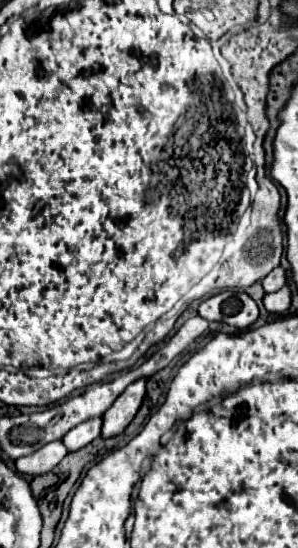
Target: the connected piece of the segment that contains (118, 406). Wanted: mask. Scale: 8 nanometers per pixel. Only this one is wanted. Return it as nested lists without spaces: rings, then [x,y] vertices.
[[[145,379],[131,383],[131,387],[127,387],[119,395],[119,399],[103,415],[103,427],[101,427],[103,439],[117,437],[127,429],[127,425],[133,421],[137,409],[141,407],[143,395],[145,395]]]

